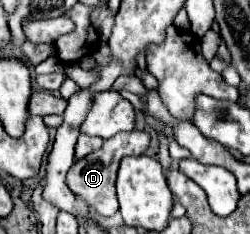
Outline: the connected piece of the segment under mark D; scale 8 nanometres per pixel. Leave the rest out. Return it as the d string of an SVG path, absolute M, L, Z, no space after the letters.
M131 131L131 133L119 133L111 139L107 139L103 143L101 149L97 149L95 153L77 159L73 163L73 167L67 173L67 187L81 197L89 209L101 217L109 217L113 213L119 211L119 203L117 203L117 195L115 195L115 177L117 177L117 169L119 169L119 161L127 155L143 155L145 149L149 145L149 133L145 131Z

